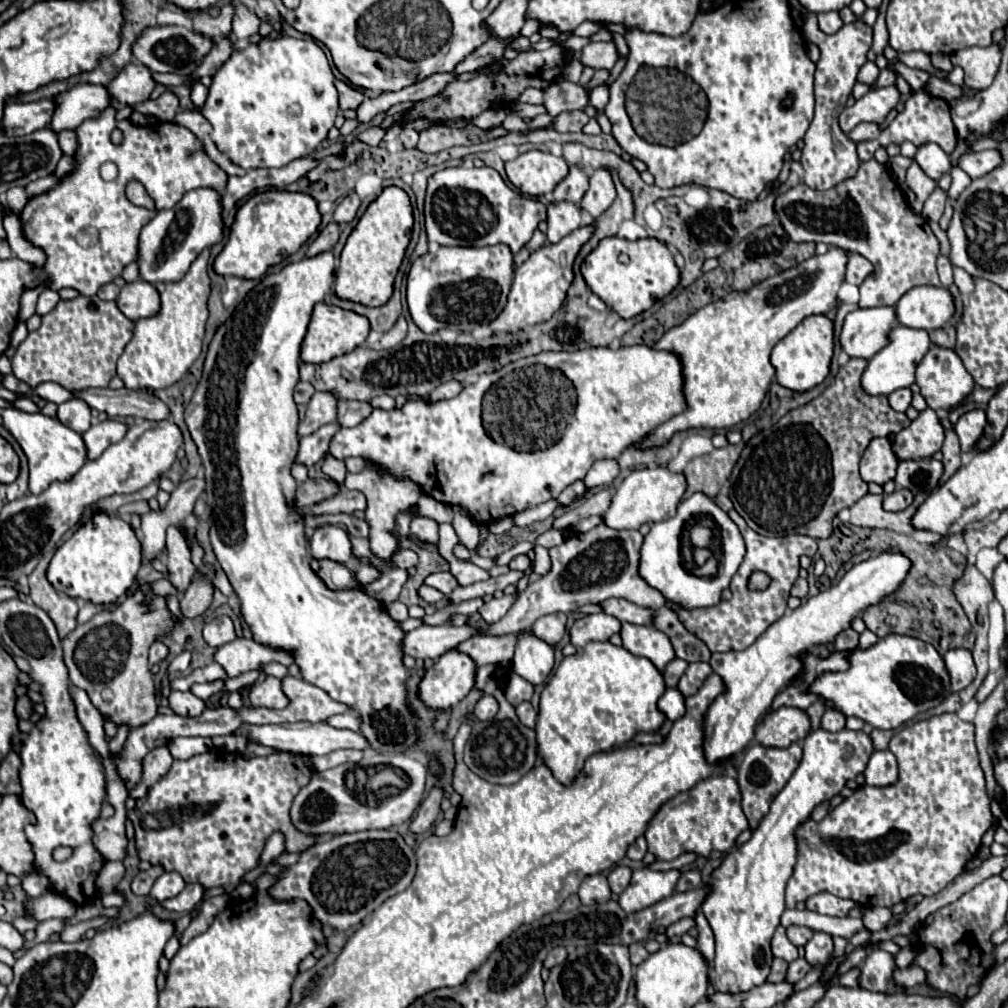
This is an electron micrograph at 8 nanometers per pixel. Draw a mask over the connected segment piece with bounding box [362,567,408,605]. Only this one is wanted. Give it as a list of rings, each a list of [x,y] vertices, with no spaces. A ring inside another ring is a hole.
[[[394,567],[390,571],[384,571],[380,579],[376,579],[376,581],[372,581],[368,585],[362,585],[362,589],[366,591],[366,595],[376,599],[378,603],[390,605],[390,603],[398,599],[406,579],[408,579],[406,571]]]

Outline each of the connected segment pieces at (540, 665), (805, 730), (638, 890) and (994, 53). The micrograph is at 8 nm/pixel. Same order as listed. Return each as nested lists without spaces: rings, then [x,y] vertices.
[[[522,635],[516,645],[512,669],[532,685],[542,685],[554,667],[554,649],[536,635]]]
[[[780,707],[778,711],[772,711],[772,713],[766,713],[758,727],[756,727],[756,741],[764,747],[780,747],[780,749],[786,749],[790,747],[792,743],[796,741],[802,741],[808,733],[810,733],[810,717],[806,711],[802,709],[796,709],[796,707]]]
[[[650,867],[636,869],[632,873],[630,885],[620,895],[618,903],[626,913],[640,911],[644,907],[654,905],[660,899],[666,899],[674,893],[674,885],[680,877],[680,871],[654,871]]]
[[[998,43],[982,49],[982,47],[966,47],[962,51],[953,53],[951,62],[956,62],[964,70],[966,85],[974,89],[986,89],[992,85],[1000,61],[1002,61],[1002,47]]]

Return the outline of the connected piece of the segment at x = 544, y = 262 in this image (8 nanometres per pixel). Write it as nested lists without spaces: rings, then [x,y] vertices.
[[[586,223],[578,229],[574,229],[570,235],[566,235],[558,243],[546,243],[540,249],[536,249],[516,271],[514,271],[514,285],[510,289],[510,301],[506,303],[506,309],[490,323],[494,333],[508,333],[514,327],[524,325],[536,325],[548,321],[564,303],[566,293],[574,281],[574,261],[580,253],[582,245],[594,235],[596,225]]]

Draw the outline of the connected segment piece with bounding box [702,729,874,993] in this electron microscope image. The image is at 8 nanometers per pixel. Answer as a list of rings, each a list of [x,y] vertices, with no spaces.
[[[816,729],[804,739],[802,747],[804,757],[800,767],[794,771],[786,787],[774,797],[760,827],[744,845],[728,853],[720,867],[712,871],[712,879],[708,883],[710,891],[702,903],[702,913],[714,931],[712,979],[718,991],[750,991],[766,981],[772,963],[770,939],[780,925],[780,915],[786,909],[784,889],[798,859],[796,831],[810,819],[816,805],[830,801],[844,789],[848,779],[856,779],[856,775],[866,769],[870,753],[874,751],[872,737],[864,729],[842,729],[836,733]]]

